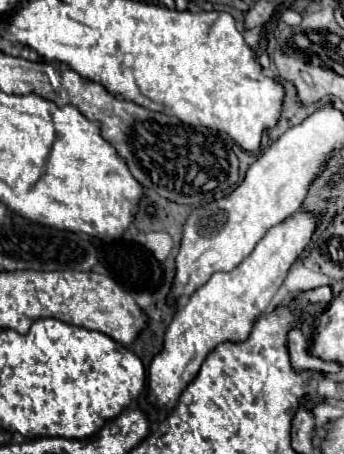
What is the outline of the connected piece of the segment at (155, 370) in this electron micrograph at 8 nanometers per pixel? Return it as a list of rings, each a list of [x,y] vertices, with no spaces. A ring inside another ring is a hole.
[[[312,213],[292,215],[284,223],[272,227],[238,267],[228,273],[214,273],[208,283],[188,297],[166,329],[162,351],[150,363],[148,403],[158,409],[172,409],[186,385],[196,377],[202,361],[220,343],[242,343],[248,339],[254,323],[268,311],[270,301],[282,285],[290,265],[310,243],[316,221],[318,219]]]

